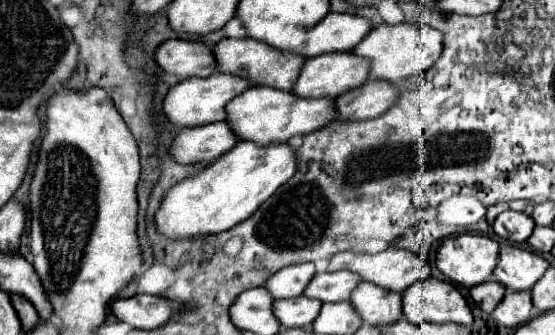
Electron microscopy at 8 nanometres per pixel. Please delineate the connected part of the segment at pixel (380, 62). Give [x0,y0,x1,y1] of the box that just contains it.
[353,24,445,82]

